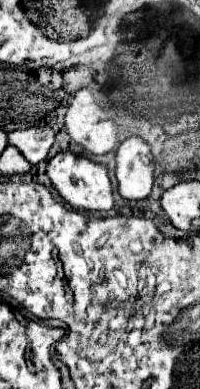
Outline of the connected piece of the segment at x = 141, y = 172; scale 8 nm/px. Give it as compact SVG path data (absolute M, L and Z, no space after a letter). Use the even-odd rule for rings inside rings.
M131 136L119 144L119 148L115 150L115 176L119 182L117 190L121 198L143 200L149 196L151 186L153 186L153 156L145 140L141 140L139 136Z

